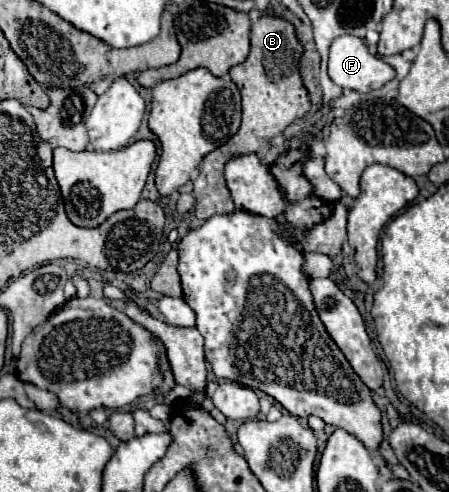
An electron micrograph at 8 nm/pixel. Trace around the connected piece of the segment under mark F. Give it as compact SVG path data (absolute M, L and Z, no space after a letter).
M348 34L332 42L328 74L338 86L356 92L372 92L396 76L390 64L368 52L362 38Z

